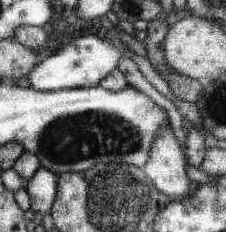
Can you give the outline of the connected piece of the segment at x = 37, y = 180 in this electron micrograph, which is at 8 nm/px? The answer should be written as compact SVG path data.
M39 167L35 175L25 183L25 188L30 195L33 211L41 215L51 213L58 190L58 175L55 172Z

